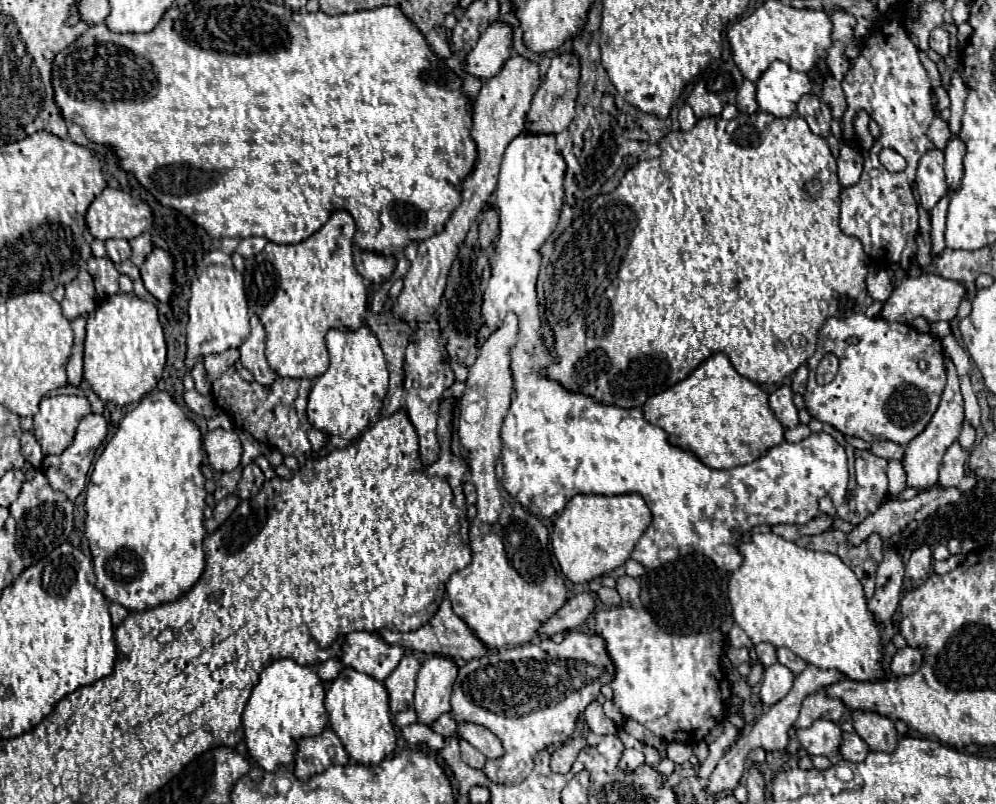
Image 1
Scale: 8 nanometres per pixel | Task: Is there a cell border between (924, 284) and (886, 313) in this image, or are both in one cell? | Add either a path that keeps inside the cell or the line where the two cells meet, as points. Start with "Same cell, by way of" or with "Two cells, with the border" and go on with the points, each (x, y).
Same cell, by way of (905, 301), (889, 312)

